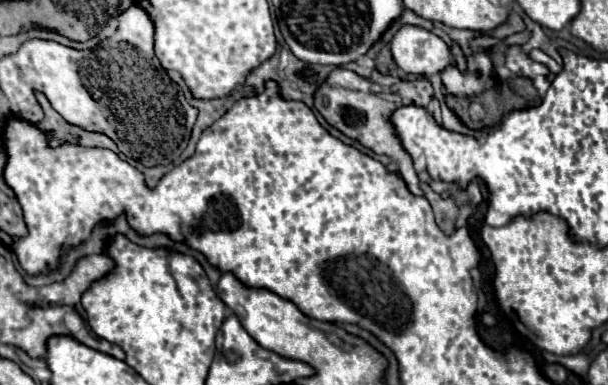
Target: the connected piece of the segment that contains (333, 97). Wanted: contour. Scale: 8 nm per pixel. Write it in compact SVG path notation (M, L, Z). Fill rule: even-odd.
M335 68L317 86L317 90L315 90L315 108L321 112L321 116L331 126L335 126L345 136L361 142L365 148L373 150L375 154L387 154L393 162L397 162L399 174L405 180L409 192L421 196L419 178L413 170L413 162L411 162L409 154L405 154L405 148L401 146L401 142L397 142L397 136L393 134L393 126L389 122L389 114L397 106L403 106L403 104L409 104L409 102L417 102L419 106L429 106L431 98L433 98L433 88L431 88L431 82L425 80L425 78L399 80L393 86L379 86L379 84L373 84L371 80L367 80L363 76L357 76L351 70Z

